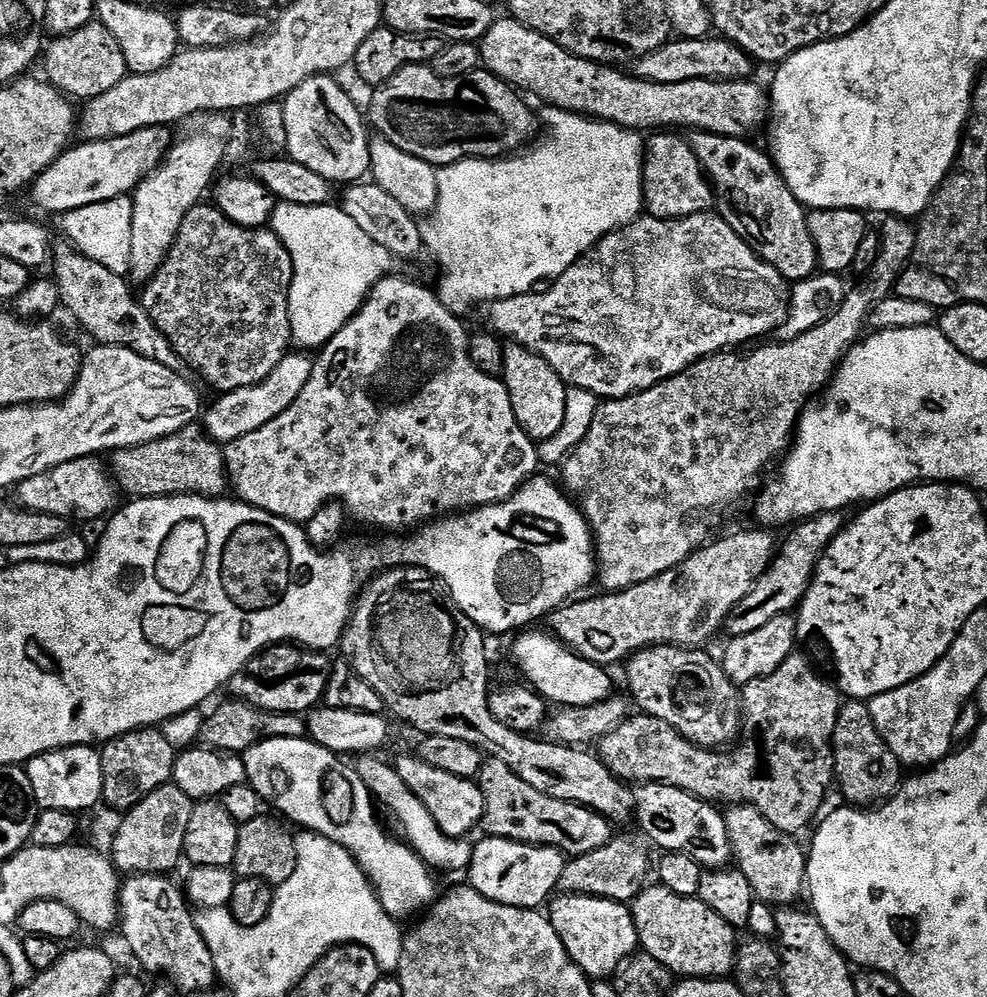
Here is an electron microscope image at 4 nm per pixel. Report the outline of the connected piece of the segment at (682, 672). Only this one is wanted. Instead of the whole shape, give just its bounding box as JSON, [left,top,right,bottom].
[626,644,737,750]

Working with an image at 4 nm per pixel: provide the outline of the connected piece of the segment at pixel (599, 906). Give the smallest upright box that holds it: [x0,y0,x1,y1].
[550,894,640,977]

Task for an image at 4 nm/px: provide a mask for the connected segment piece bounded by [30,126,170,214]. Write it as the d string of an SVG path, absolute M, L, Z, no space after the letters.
M164 126L143 128L134 130L134 134L109 140L90 140L69 147L31 185L33 202L44 212L65 214L92 203L128 196L158 165L164 163L170 147L168 132Z

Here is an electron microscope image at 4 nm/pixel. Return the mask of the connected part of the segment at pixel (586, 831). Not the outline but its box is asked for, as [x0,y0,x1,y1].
[478,759,613,857]

